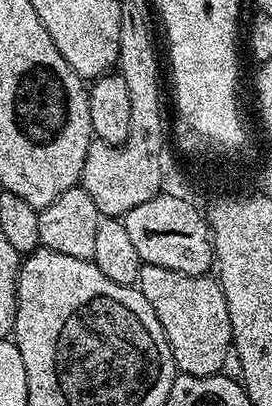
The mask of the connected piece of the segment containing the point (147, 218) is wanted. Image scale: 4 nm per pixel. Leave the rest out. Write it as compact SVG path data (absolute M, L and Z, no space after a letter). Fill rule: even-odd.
M161 192L151 200L129 210L123 216L122 223L131 236L131 241L135 244L135 250L138 251L142 264L163 265L163 269L175 269L175 273L187 273L188 275L206 274L214 266L213 236L209 233L208 222L202 210L200 213L196 205L196 202Z

